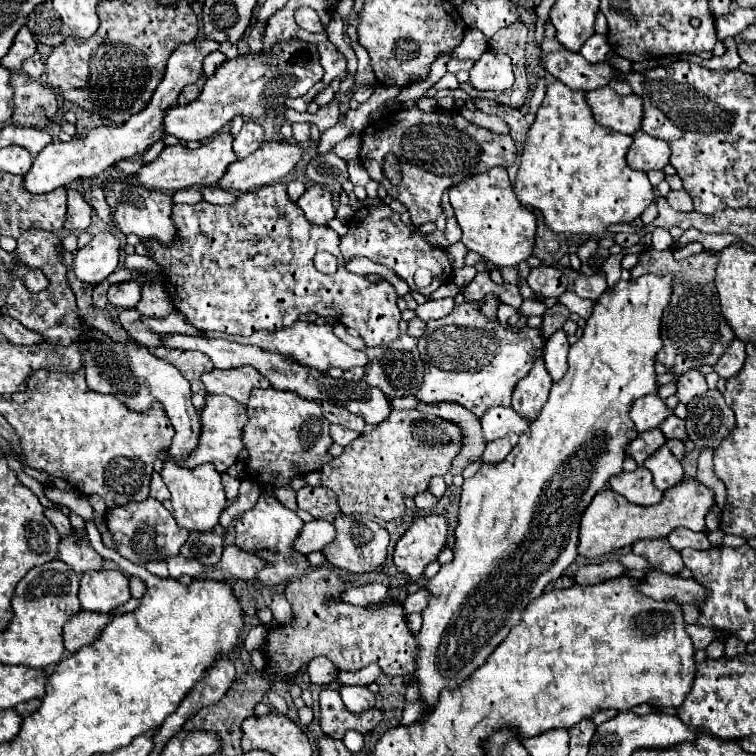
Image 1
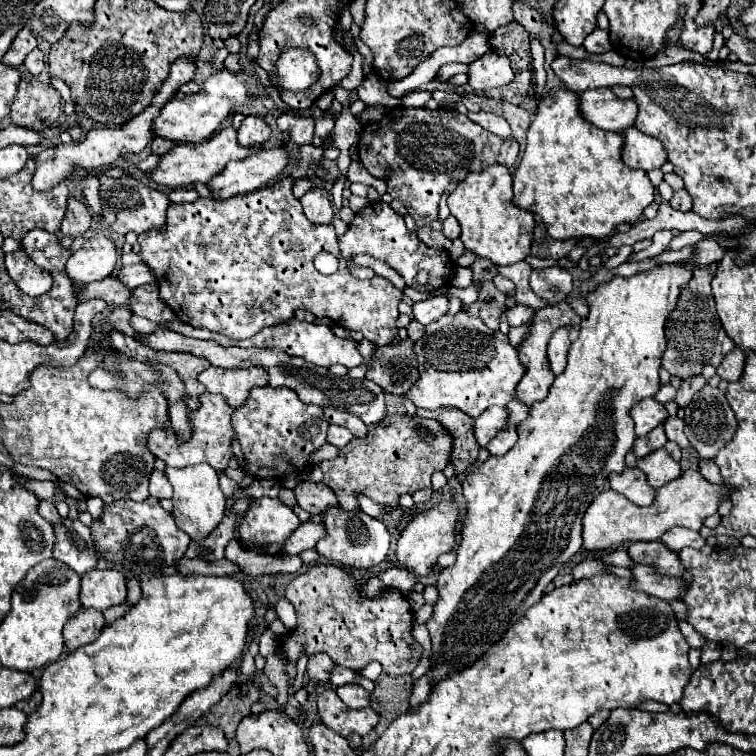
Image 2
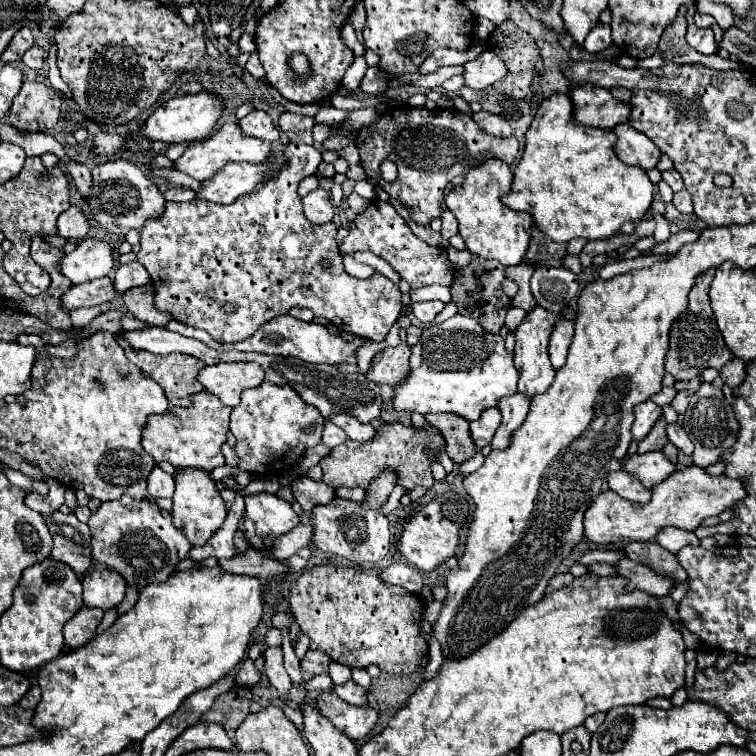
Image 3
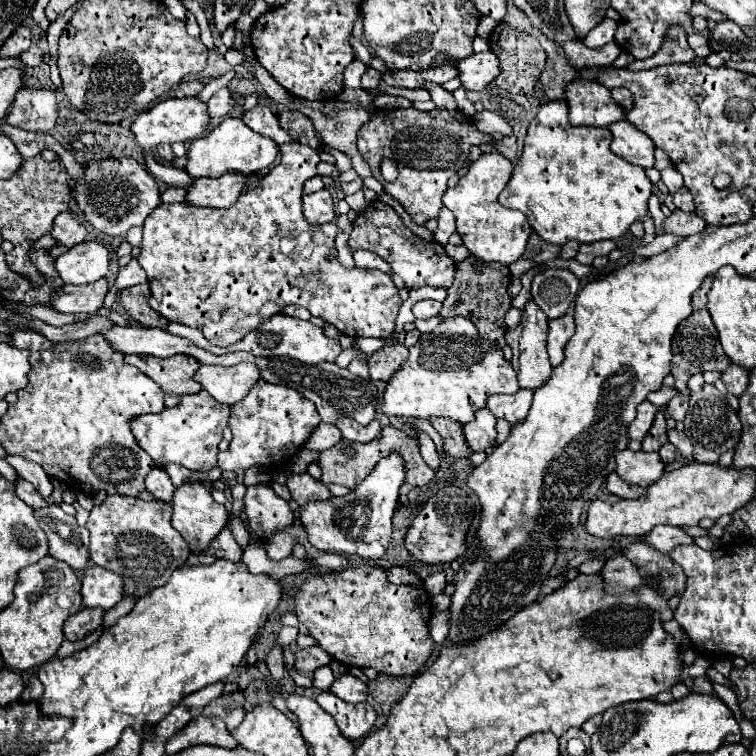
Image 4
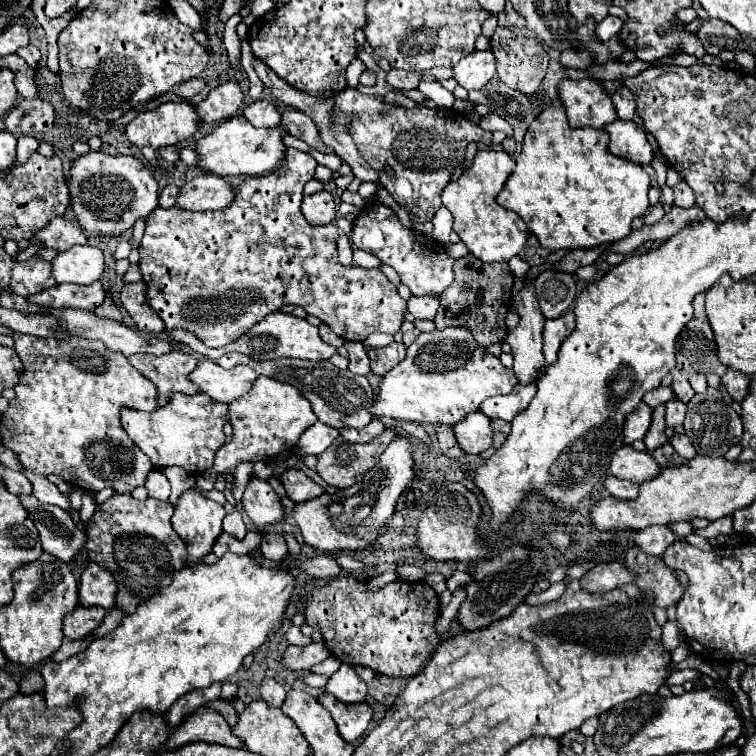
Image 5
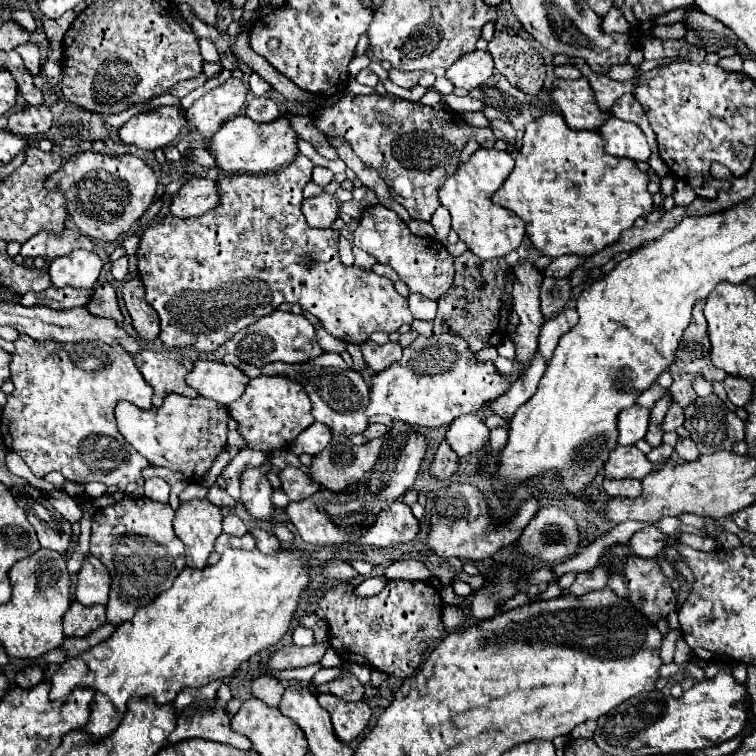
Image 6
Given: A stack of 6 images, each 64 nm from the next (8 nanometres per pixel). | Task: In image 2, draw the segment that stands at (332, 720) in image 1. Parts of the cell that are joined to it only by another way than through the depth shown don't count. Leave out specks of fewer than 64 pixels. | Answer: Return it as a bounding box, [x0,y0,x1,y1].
[318,690,378,736]

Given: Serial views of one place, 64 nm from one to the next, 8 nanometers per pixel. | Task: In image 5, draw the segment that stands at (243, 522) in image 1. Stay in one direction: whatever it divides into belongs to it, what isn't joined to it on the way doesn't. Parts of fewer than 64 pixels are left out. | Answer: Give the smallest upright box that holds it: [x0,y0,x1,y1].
[242,476,284,530]

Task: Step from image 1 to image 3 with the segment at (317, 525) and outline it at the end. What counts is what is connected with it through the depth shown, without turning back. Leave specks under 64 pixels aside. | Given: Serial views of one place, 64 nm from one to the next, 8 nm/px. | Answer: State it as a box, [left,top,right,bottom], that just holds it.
[272,524,312,560]

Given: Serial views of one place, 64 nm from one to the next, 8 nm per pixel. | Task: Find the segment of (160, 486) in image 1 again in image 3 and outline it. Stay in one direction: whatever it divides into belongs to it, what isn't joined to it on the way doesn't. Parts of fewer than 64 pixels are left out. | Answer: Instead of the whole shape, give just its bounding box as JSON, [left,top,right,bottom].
[148,466,174,498]

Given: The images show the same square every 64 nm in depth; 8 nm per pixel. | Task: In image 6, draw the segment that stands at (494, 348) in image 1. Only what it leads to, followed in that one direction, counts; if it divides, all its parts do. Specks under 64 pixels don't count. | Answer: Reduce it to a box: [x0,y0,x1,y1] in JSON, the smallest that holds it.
[366,336,512,428]

